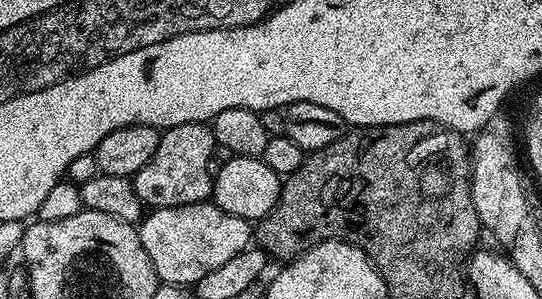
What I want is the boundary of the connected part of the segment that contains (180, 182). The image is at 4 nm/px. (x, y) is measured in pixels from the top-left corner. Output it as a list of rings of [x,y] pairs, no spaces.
[[[188,123],[162,130],[155,157],[151,157],[151,161],[147,161],[147,165],[143,165],[143,169],[131,177],[133,189],[141,204],[156,209],[206,202],[213,193],[211,167],[209,171],[213,151],[213,129],[209,123]]]

